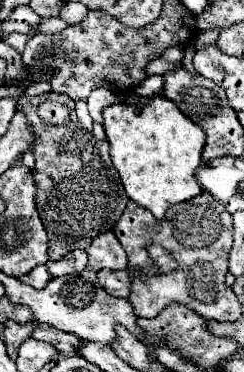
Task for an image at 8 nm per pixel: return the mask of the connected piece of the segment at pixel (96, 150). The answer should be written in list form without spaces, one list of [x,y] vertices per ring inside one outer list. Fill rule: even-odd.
[[[49,92],[49,94],[43,94],[43,96],[35,96],[35,98],[27,98],[25,94],[17,98],[17,106],[19,110],[25,112],[29,124],[33,124],[35,132],[37,132],[37,142],[33,144],[31,152],[35,156],[35,168],[33,168],[33,174],[35,174],[35,182],[37,182],[37,208],[39,208],[39,216],[45,224],[45,230],[49,234],[49,258],[51,260],[57,260],[61,256],[65,256],[67,252],[75,250],[75,248],[87,248],[87,244],[91,244],[91,240],[107,230],[113,228],[113,224],[121,218],[123,210],[125,210],[125,204],[129,202],[125,190],[123,190],[123,184],[121,184],[121,178],[115,170],[115,166],[111,164],[111,156],[109,156],[109,144],[107,142],[101,142],[97,140],[93,134],[85,132],[81,128],[81,124],[77,122],[75,118],[75,102],[69,98],[69,96],[63,96],[63,94],[55,94],[55,92]],[[45,100],[53,100],[53,102],[59,102],[59,104],[65,104],[69,108],[69,120],[67,124],[61,124],[61,126],[47,126],[39,114],[37,114],[37,108],[41,102]]]

